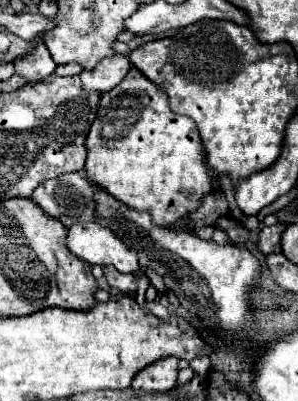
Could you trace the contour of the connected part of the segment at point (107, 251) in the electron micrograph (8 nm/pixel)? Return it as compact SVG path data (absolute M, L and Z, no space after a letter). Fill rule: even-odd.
M79 222L79 224L71 226L69 236L67 236L67 246L77 258L81 258L89 264L105 264L105 266L111 264L123 274L135 274L139 270L137 254L133 250L129 250L109 228L103 228L99 222Z

